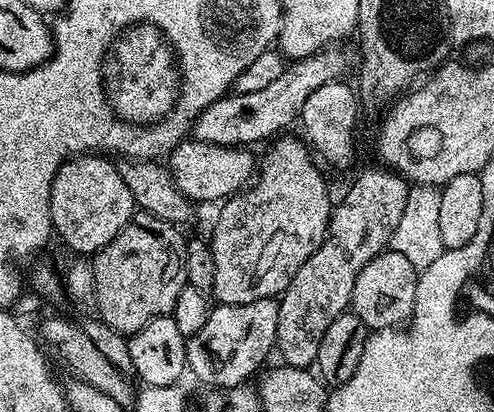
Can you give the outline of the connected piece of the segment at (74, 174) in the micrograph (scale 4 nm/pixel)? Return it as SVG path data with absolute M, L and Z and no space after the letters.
M76 154L52 176L50 218L52 231L76 254L95 254L111 242L137 211L132 185L104 154Z

